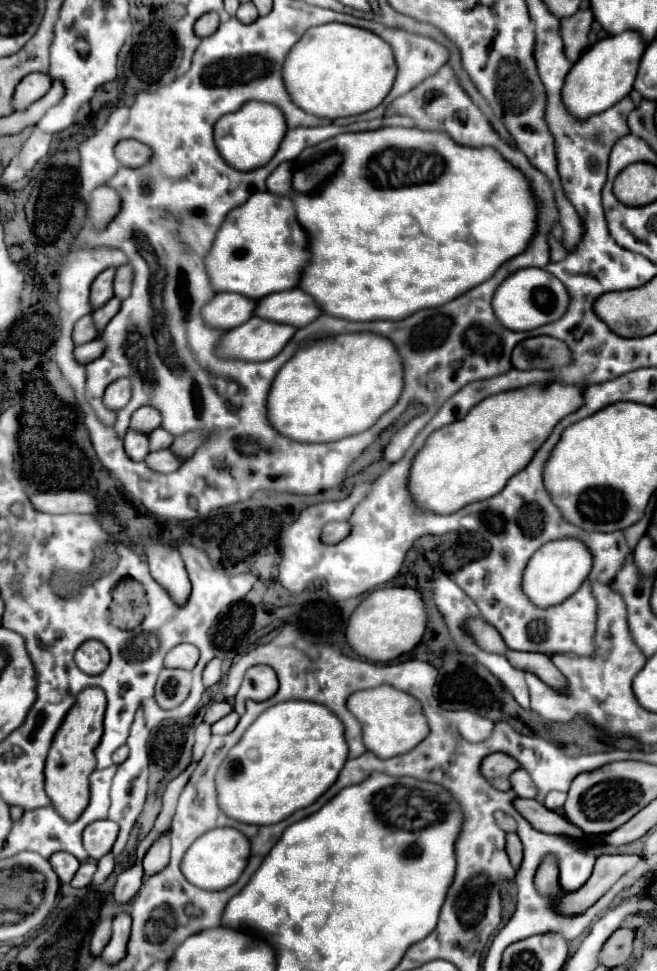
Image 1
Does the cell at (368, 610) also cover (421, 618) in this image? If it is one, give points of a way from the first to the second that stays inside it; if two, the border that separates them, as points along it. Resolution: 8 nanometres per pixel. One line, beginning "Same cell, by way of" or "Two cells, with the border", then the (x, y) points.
Same cell, by way of (394, 608)

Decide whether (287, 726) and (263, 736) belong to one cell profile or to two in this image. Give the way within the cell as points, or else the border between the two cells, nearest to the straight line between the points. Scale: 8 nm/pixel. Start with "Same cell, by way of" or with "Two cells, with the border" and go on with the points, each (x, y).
Same cell, by way of (270, 728)

